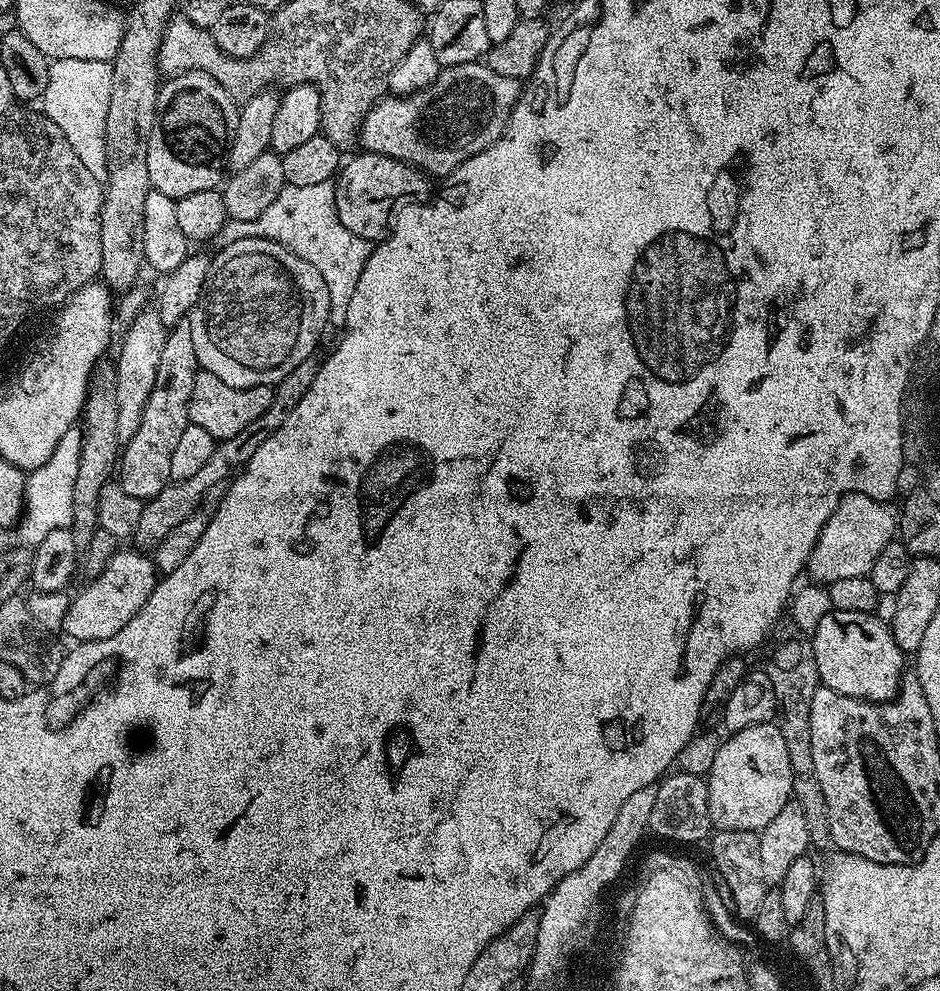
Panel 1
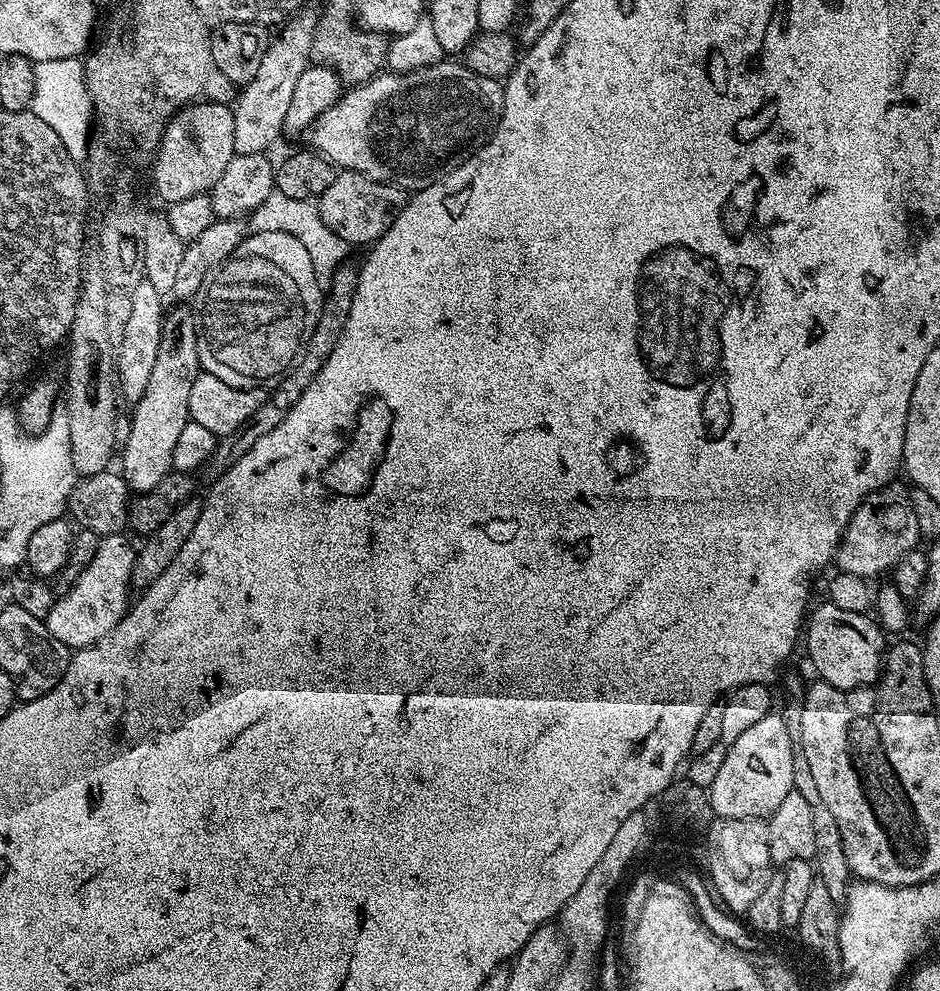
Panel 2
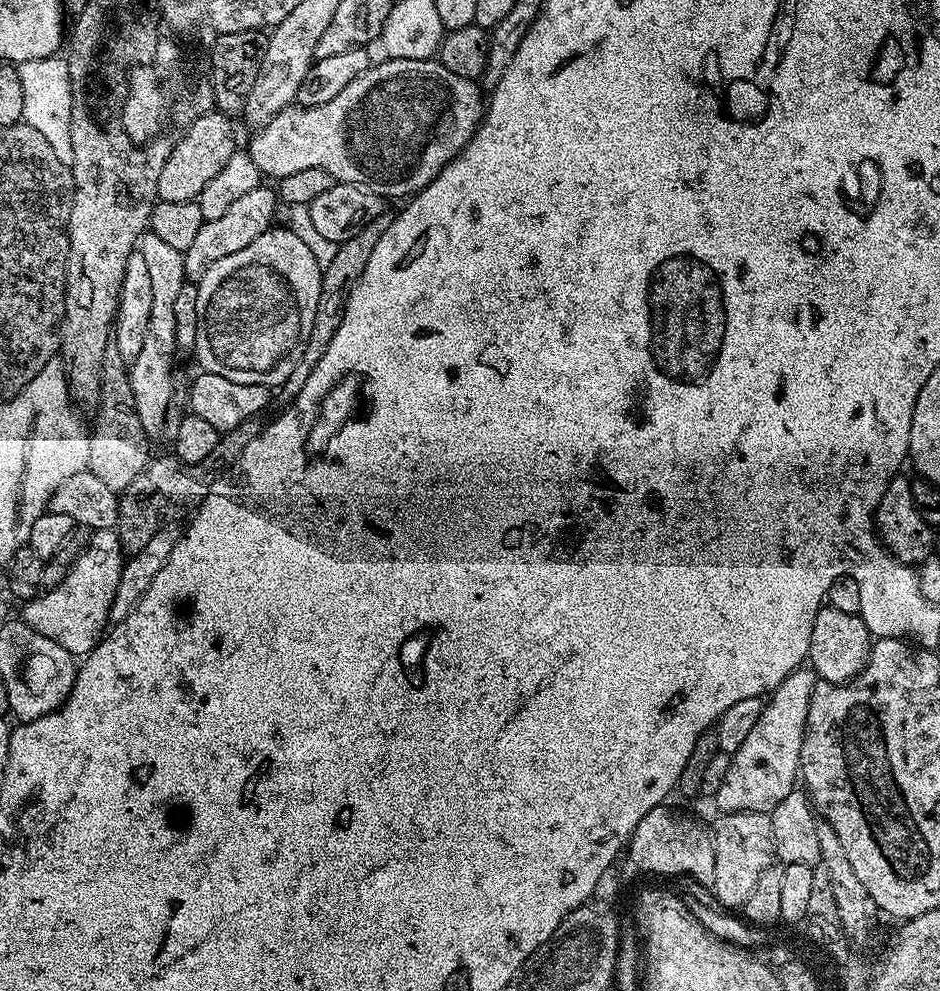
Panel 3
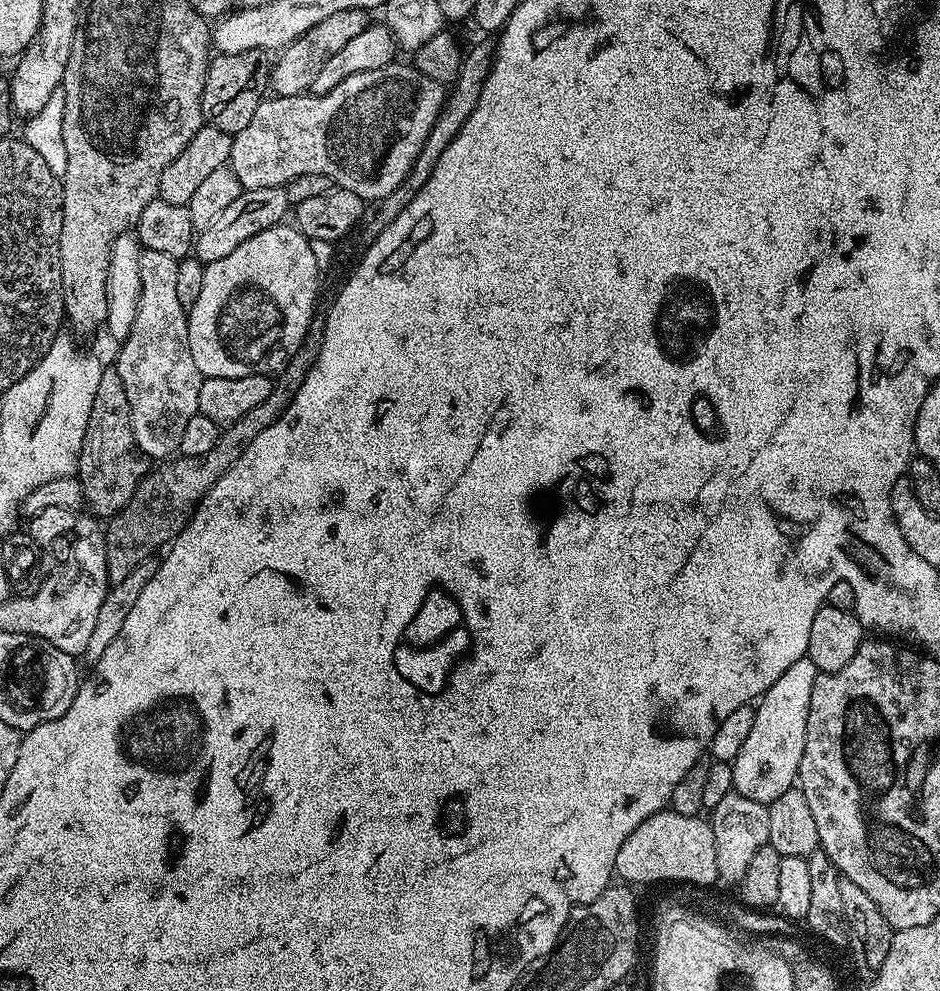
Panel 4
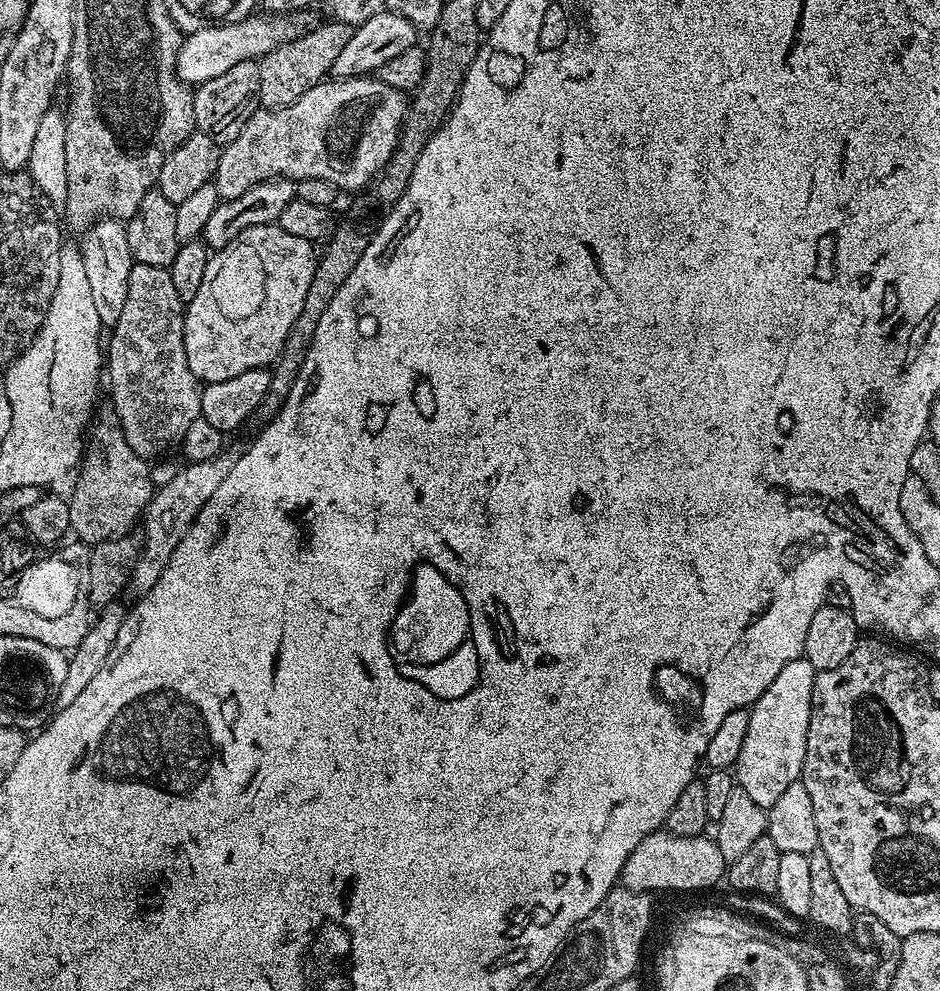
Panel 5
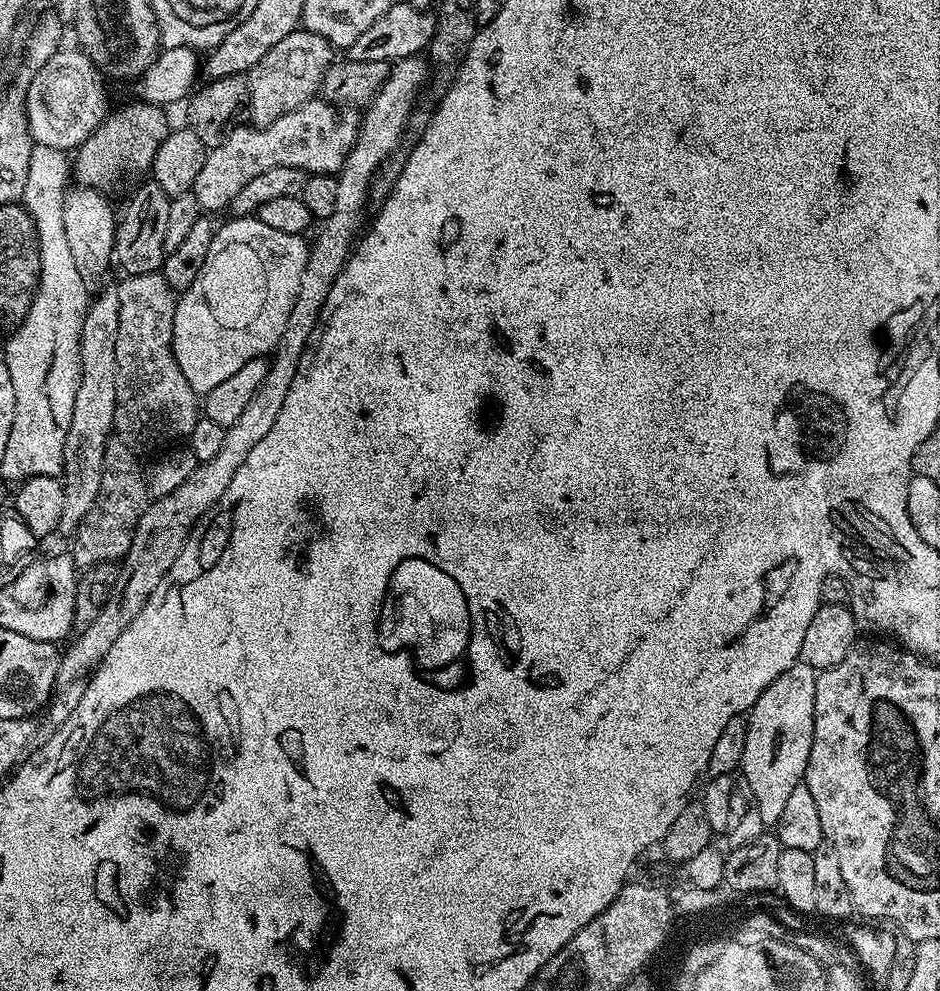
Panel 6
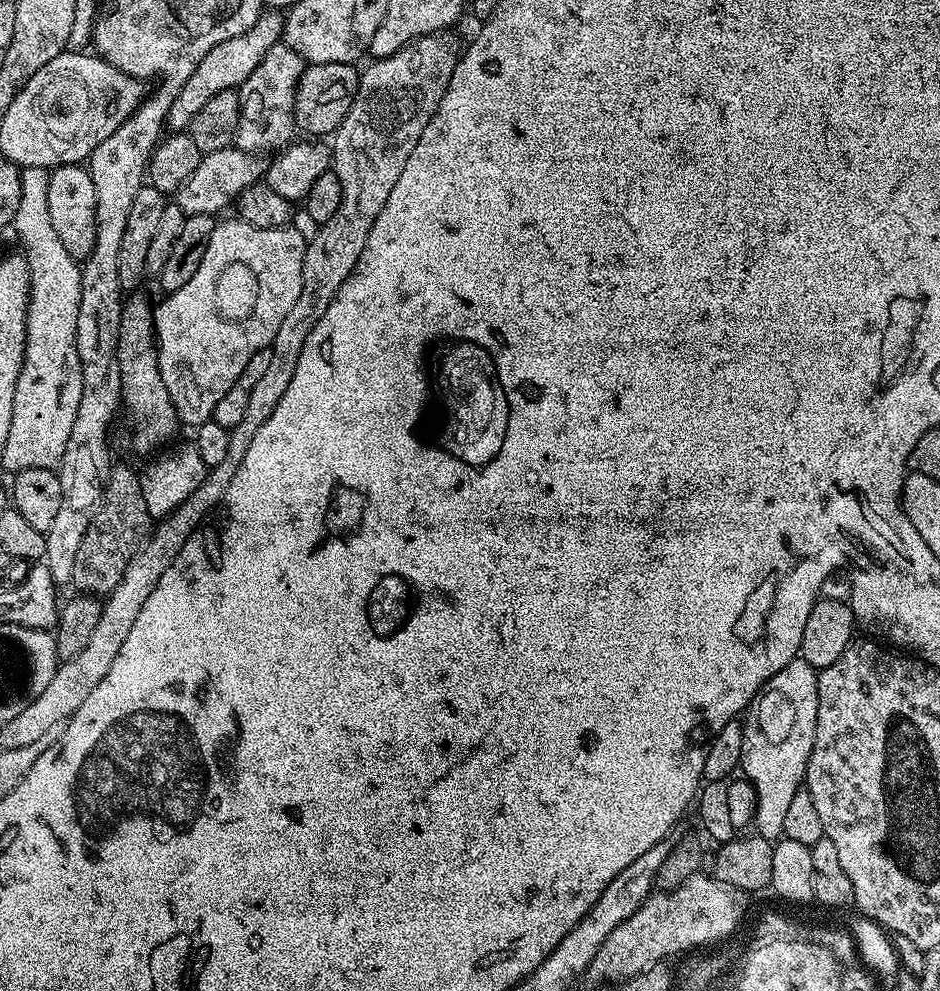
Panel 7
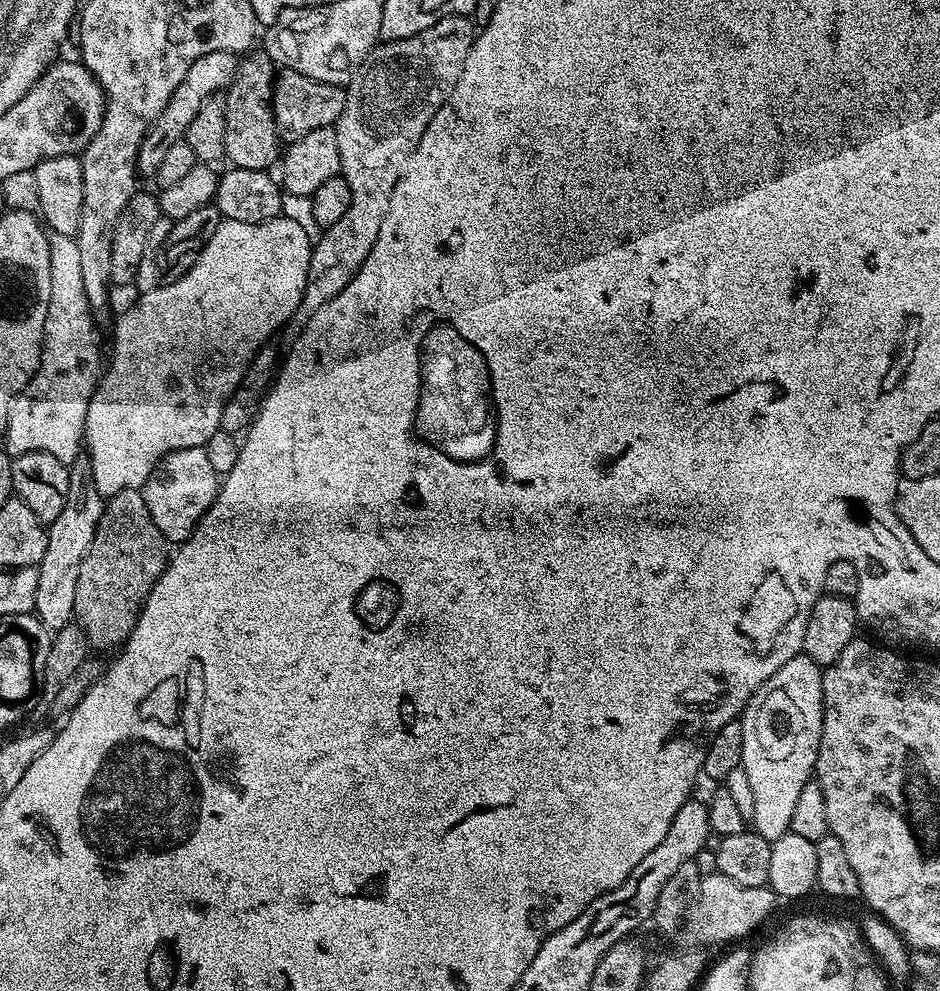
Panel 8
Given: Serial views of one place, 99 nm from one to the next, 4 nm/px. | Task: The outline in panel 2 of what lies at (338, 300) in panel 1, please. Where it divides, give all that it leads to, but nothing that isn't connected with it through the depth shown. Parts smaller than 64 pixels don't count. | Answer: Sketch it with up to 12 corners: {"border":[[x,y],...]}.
{"border":[[273,190],[247,217],[252,232],[298,238],[316,275],[335,276],[350,245],[319,203]]}

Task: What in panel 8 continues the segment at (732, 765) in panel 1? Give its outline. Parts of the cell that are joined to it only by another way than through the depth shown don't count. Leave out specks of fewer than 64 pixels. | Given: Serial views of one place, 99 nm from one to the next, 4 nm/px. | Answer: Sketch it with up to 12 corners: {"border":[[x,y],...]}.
{"border":[[790,658],[748,699],[740,766],[769,842],[813,779],[824,673]]}

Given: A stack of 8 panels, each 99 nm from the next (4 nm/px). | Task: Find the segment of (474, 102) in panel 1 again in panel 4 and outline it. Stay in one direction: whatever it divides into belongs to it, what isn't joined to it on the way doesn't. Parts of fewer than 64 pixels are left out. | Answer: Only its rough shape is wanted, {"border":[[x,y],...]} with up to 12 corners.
{"border":[[411,63],[273,95],[232,137],[241,189],[302,174],[378,202],[445,85]]}

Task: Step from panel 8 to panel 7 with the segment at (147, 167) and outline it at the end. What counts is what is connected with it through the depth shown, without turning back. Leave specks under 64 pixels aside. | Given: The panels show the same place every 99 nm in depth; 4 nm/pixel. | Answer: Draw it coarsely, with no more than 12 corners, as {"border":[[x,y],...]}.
{"border":[[284,16],[206,50],[168,111],[185,131],[214,94],[239,89],[281,43]]}

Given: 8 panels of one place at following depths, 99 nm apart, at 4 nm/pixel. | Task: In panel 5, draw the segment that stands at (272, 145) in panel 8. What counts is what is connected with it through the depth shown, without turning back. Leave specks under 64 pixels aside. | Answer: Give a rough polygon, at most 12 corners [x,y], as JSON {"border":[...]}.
{"border":[[317,23],[259,61],[259,103],[284,108],[331,73],[351,24]]}

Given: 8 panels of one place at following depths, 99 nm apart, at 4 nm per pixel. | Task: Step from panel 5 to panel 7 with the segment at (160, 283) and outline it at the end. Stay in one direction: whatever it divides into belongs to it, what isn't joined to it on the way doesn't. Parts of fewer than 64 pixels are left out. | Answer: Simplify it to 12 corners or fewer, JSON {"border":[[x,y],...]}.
{"border":[[124,300],[116,359],[132,444],[152,454],[178,417],[160,373],[153,301]]}

